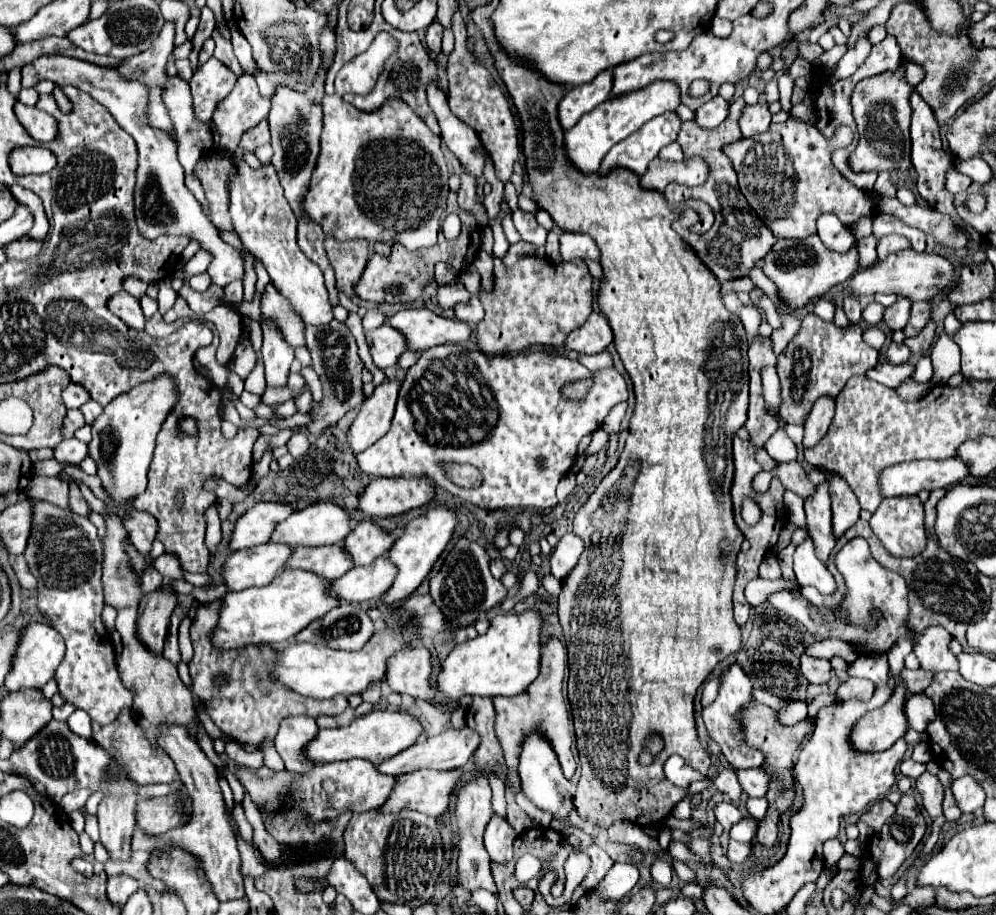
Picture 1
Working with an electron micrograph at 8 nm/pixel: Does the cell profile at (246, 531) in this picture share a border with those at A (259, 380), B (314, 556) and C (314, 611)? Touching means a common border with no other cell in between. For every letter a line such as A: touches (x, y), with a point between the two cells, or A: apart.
A: apart
B: apart
C: apart

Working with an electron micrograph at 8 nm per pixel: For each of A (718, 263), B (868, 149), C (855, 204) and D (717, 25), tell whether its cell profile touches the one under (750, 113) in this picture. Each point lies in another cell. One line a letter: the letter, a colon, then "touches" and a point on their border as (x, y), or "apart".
A: touches (738, 123)
B: apart
C: touches (758, 133)
D: apart

